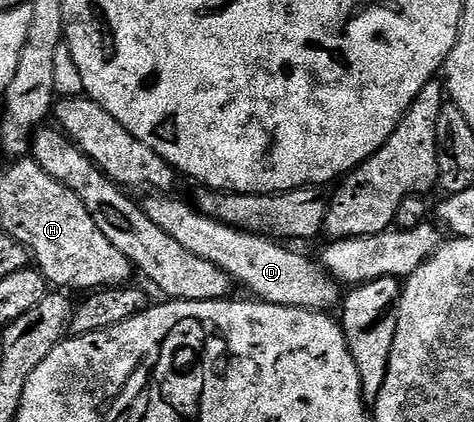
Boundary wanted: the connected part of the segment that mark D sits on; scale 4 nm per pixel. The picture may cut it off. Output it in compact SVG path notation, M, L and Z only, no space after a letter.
M150 192L145 195L146 199L141 199L140 205L142 211L148 216L148 220L152 220L152 224L156 224L156 228L164 228L164 232L168 232L168 236L172 236L172 240L176 240L176 244L183 245L188 248L188 252L192 252L194 256L201 256L204 260L212 260L212 264L216 264L216 268L220 268L224 272L228 272L228 276L235 283L238 282L242 286L247 286L251 290L255 299L263 302L271 302L277 306L295 306L296 308L304 308L305 310L321 310L330 312L341 303L344 297L343 287L336 281L332 275L327 272L321 264L321 261L305 258L302 254L297 254L294 250L289 250L289 245L283 244L281 241L275 240L269 236L261 234L249 234L247 230L238 230L235 226L229 226L223 222L217 222L214 218L203 214L201 210L190 206L186 202L181 202L175 195L170 192Z

